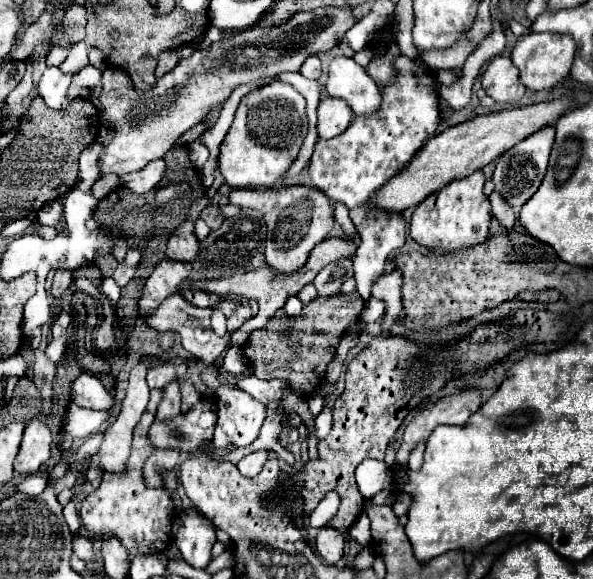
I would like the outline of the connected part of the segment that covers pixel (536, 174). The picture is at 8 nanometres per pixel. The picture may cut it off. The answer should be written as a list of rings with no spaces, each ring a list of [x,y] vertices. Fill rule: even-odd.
[[[545,126],[539,132],[531,134],[529,138],[525,138],[523,142],[515,144],[511,150],[507,150],[505,154],[499,156],[497,160],[497,168],[493,172],[493,182],[495,182],[495,190],[499,190],[503,194],[503,198],[513,206],[513,208],[521,208],[539,188],[539,184],[543,182],[543,176],[547,172],[547,162],[549,162],[549,152],[555,140],[555,128],[553,126]]]

